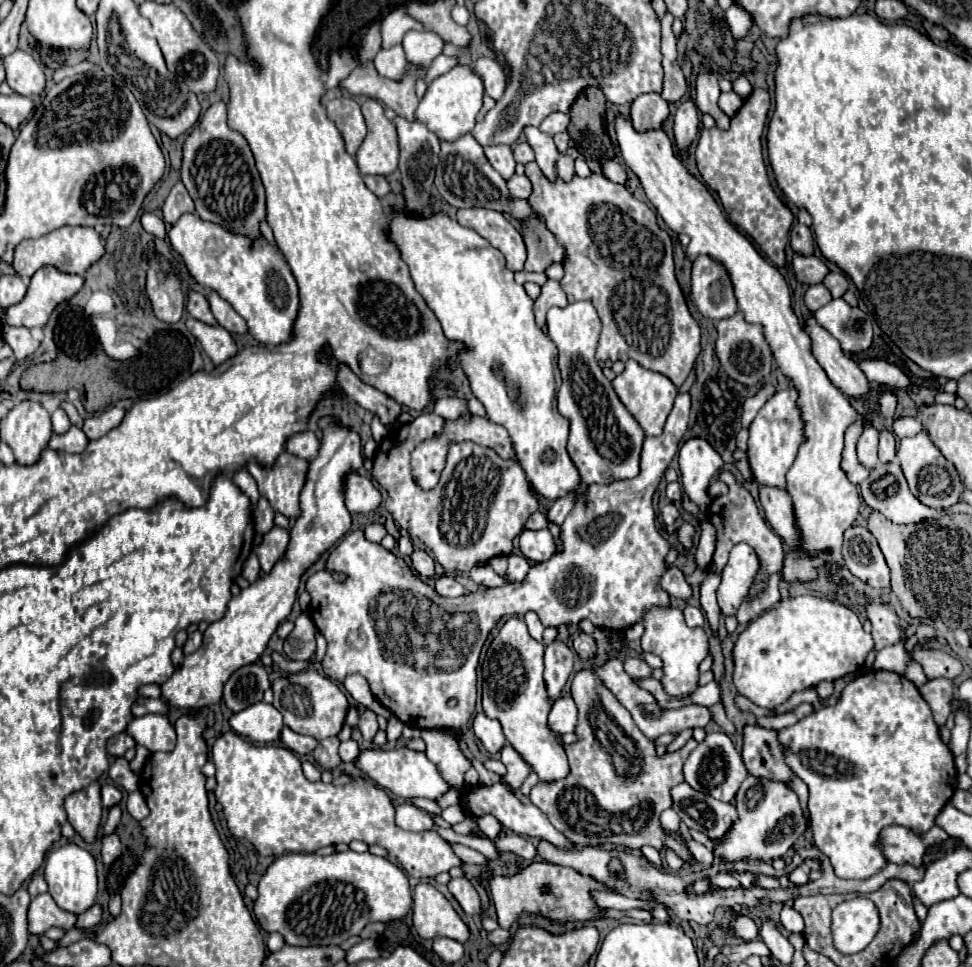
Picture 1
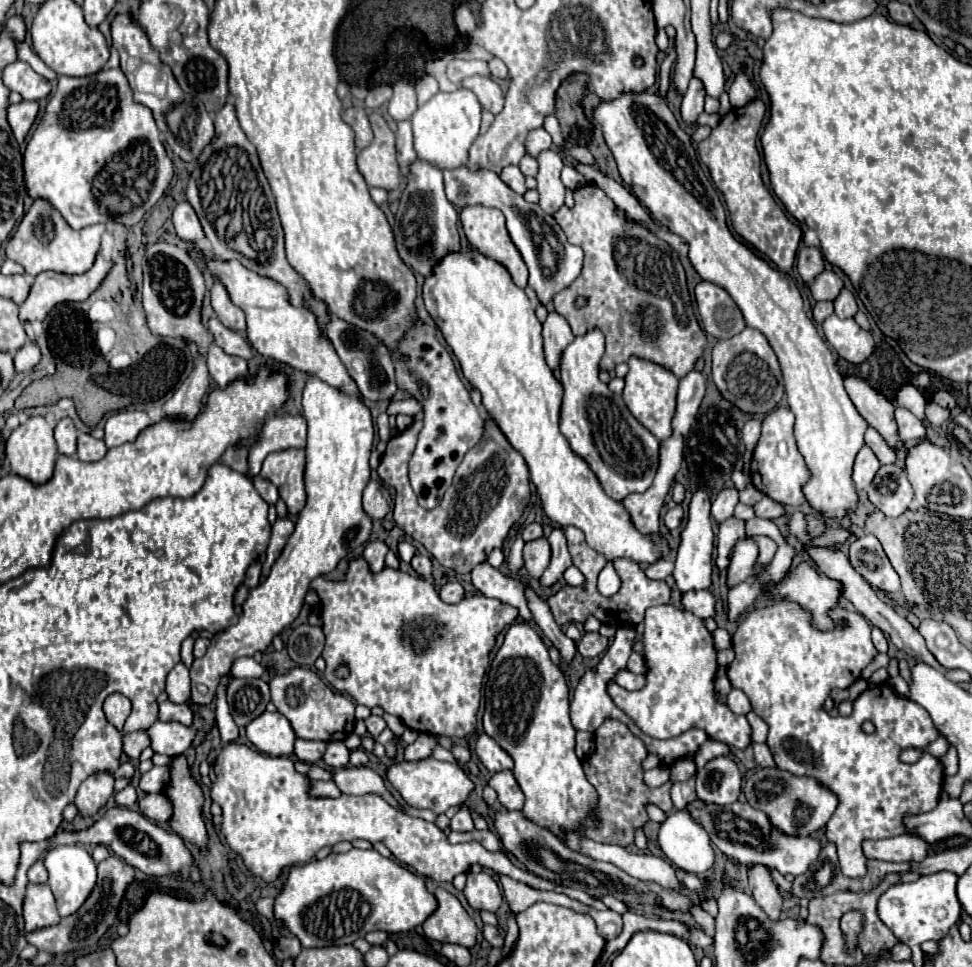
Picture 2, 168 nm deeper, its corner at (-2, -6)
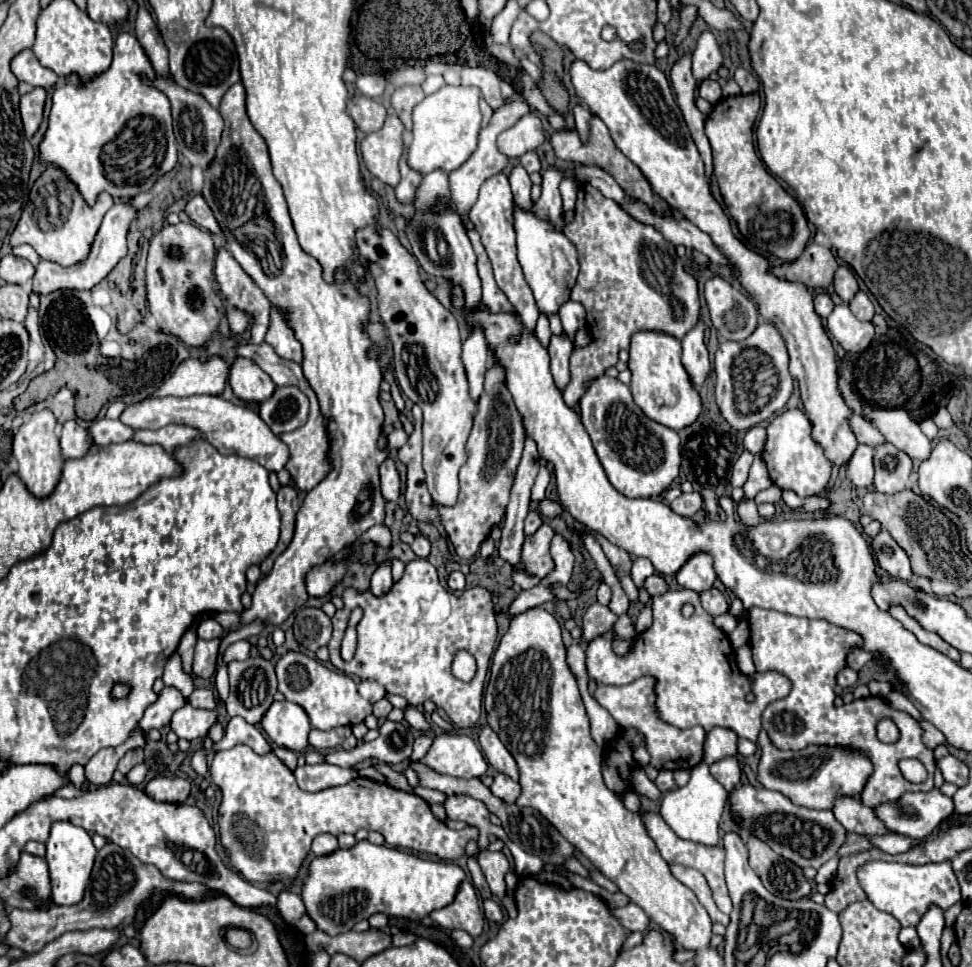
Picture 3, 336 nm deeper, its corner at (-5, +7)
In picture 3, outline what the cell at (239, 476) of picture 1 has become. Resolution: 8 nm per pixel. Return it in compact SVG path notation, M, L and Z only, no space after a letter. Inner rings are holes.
M281 386L259 408L263 422L275 432L291 432L307 422L309 398L297 386Z

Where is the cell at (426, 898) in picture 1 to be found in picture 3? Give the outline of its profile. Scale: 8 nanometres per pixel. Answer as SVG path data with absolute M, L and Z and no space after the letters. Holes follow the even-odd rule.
M467 880L461 884L455 900L449 906L433 910L429 916L441 928L447 928L447 930L461 928L469 932L473 938L477 938L483 932L483 924L485 924L485 918L481 916L481 908L477 902L475 888Z

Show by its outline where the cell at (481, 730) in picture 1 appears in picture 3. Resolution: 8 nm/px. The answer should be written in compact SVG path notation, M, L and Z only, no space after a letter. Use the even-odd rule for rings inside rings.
M483 726L481 734L479 734L479 744L483 748L483 754L487 758L487 762L501 774L519 780L519 770L517 770L517 762L513 760L513 756L509 754L509 750L501 744L499 736L489 728Z

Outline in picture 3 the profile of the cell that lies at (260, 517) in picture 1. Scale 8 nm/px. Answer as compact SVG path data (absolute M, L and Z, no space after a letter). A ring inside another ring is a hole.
M187 396L187 398L149 398L139 404L127 406L121 420L133 430L159 430L167 424L185 424L197 428L203 438L215 446L221 454L239 454L257 460L269 472L279 472L289 460L287 444L271 432L271 428L261 420L261 416L249 406L237 406L223 400L221 396Z

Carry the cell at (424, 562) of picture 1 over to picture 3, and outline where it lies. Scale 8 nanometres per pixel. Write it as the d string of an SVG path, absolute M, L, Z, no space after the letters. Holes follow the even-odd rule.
M419 534L419 536L415 536L415 540L411 542L411 548L413 548L413 552L415 552L419 558L427 558L431 544L429 544L429 540L427 540L425 536Z

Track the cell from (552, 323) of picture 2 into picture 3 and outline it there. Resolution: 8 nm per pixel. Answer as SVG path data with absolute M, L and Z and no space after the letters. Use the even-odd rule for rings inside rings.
M565 334L551 338L551 346L549 346L551 374L553 374L555 386L559 390L563 390L569 384L569 380L571 380L571 374L569 374L571 352L573 352L573 344L571 344L571 340Z

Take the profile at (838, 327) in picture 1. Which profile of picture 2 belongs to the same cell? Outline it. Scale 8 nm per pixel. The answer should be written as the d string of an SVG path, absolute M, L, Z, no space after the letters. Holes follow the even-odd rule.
M830 315L822 323L822 331L828 345L850 363L862 363L874 351L872 333L862 329L854 319L840 319L838 315Z

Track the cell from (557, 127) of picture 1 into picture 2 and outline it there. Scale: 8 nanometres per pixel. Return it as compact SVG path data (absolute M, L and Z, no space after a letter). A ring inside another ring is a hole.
M544 127L530 131L530 135L526 139L526 153L528 155L536 157L538 151L544 151L544 149L550 149L550 147L552 147L552 137Z

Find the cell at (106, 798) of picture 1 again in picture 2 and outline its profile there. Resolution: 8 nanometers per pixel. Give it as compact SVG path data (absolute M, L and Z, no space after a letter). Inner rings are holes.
M128 785L126 789L118 791L118 793L114 795L114 799L116 799L116 805L120 805L120 807L132 807L132 805L136 803L136 799L138 799L134 785Z

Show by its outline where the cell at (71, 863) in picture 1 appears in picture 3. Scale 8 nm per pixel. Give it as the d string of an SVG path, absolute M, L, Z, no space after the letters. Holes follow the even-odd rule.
M53 822L51 824L45 860L49 864L49 874L51 874L51 900L53 900L53 904L73 906L83 900L83 892L85 892L85 886L91 876L95 854L97 854L97 848L93 846L91 836L83 828L73 826L71 822Z

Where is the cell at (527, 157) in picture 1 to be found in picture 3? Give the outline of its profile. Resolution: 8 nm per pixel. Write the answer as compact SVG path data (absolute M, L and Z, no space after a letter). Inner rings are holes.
M527 152L527 154L523 154L523 156L519 158L519 162L521 162L521 166L523 166L529 174L541 170L541 162L539 162L539 156L537 156L535 152Z

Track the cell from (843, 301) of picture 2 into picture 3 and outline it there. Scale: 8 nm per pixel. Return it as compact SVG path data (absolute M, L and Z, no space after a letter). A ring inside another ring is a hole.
M859 292L859 294L853 298L853 302L849 302L849 308L851 308L851 312L853 312L859 320L863 320L863 322L871 322L873 316L875 316L875 308L873 308L873 304L871 304L871 300L867 298L865 292Z

